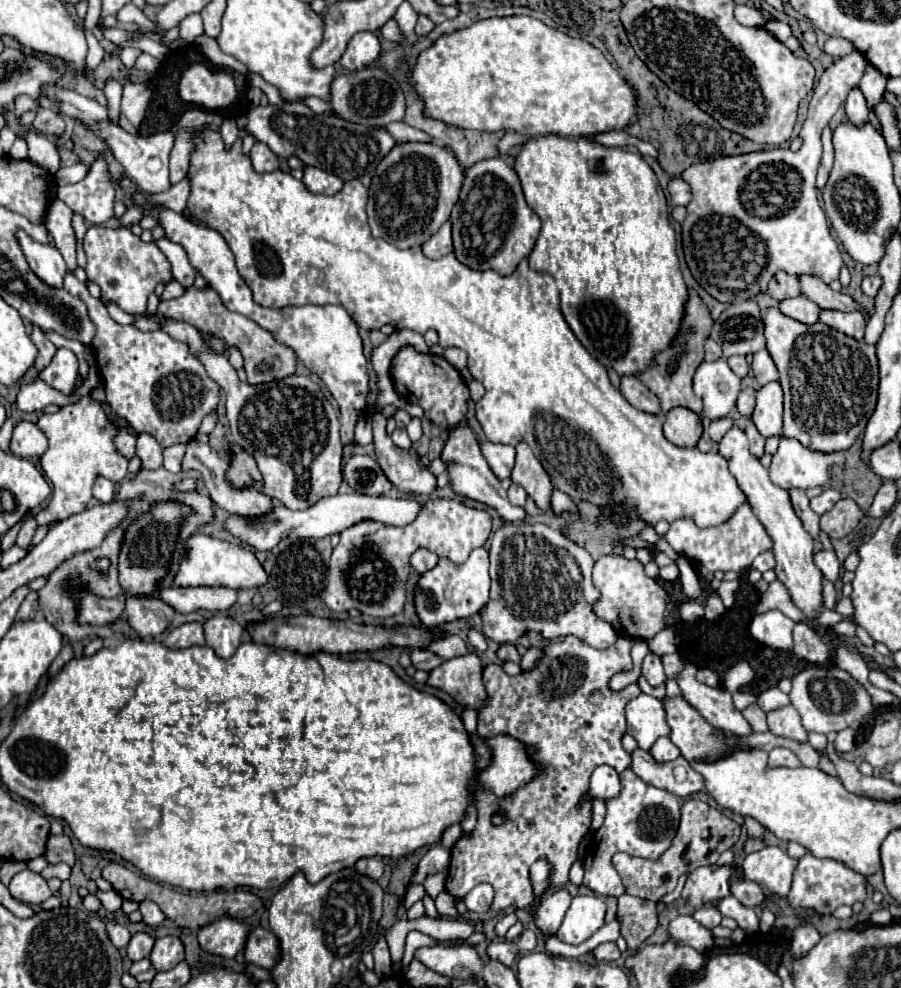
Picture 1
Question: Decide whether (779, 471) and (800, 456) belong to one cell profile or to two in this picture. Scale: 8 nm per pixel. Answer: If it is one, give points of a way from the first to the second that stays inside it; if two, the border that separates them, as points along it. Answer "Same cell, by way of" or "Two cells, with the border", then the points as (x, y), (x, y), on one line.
Same cell, by way of (785, 465)

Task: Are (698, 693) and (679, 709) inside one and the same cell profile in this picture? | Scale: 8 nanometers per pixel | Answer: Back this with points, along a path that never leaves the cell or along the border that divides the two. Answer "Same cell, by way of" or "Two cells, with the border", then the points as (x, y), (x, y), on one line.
Two cells, with the border (681, 695), (718, 731)

